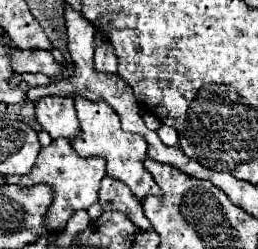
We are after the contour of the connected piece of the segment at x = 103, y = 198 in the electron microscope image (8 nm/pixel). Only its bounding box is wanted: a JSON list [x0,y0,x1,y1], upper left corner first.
[99,177,151,229]

